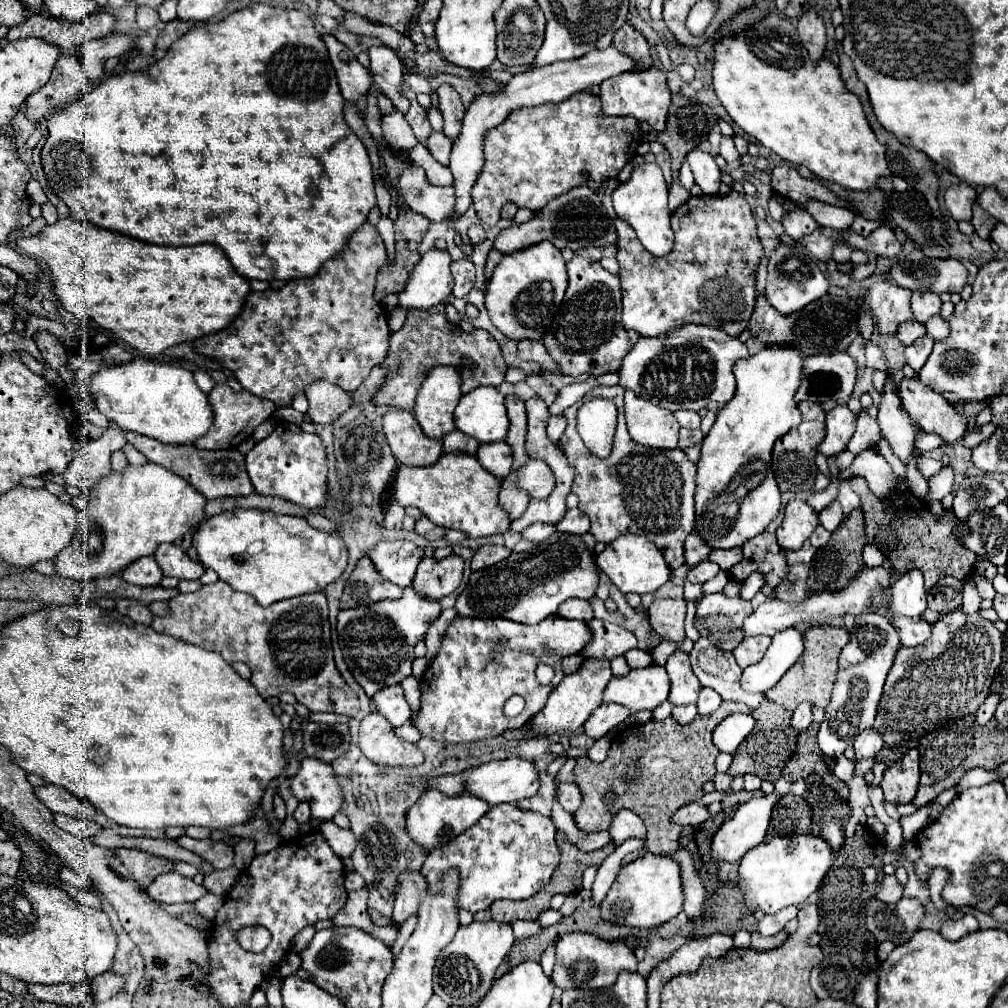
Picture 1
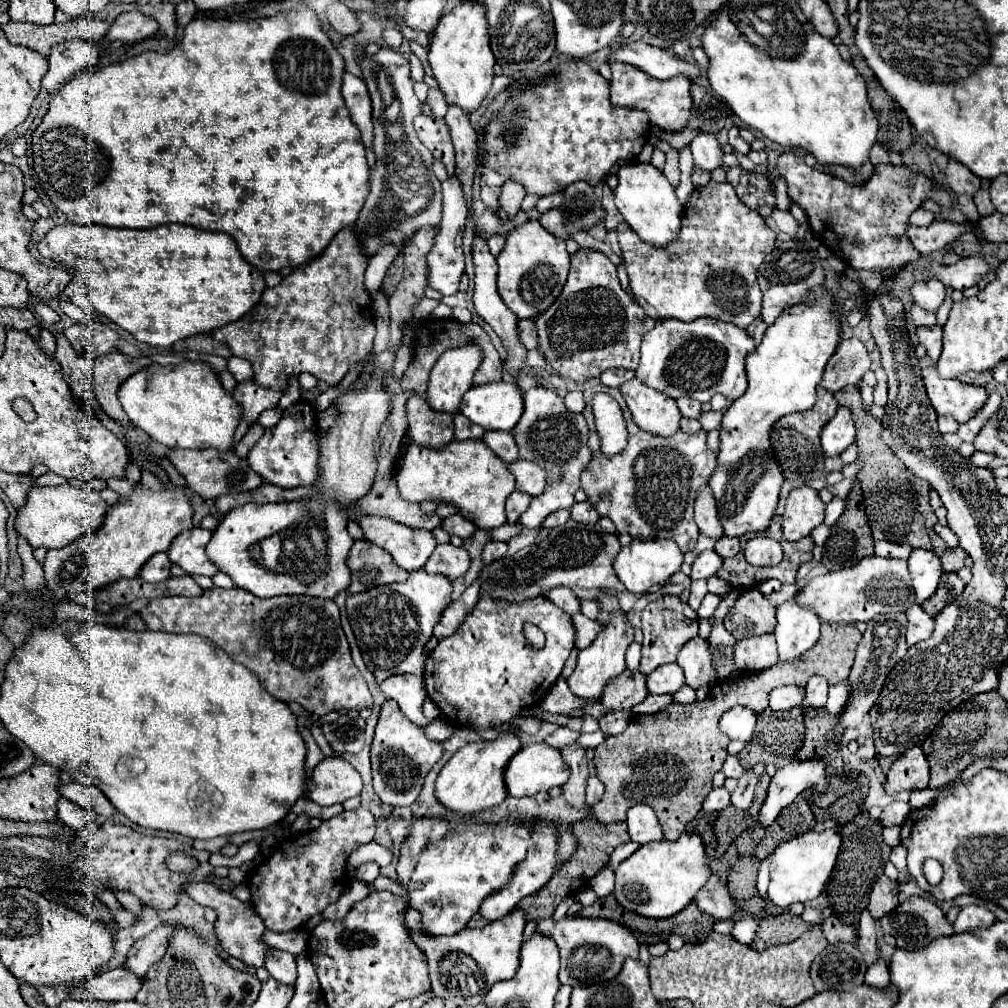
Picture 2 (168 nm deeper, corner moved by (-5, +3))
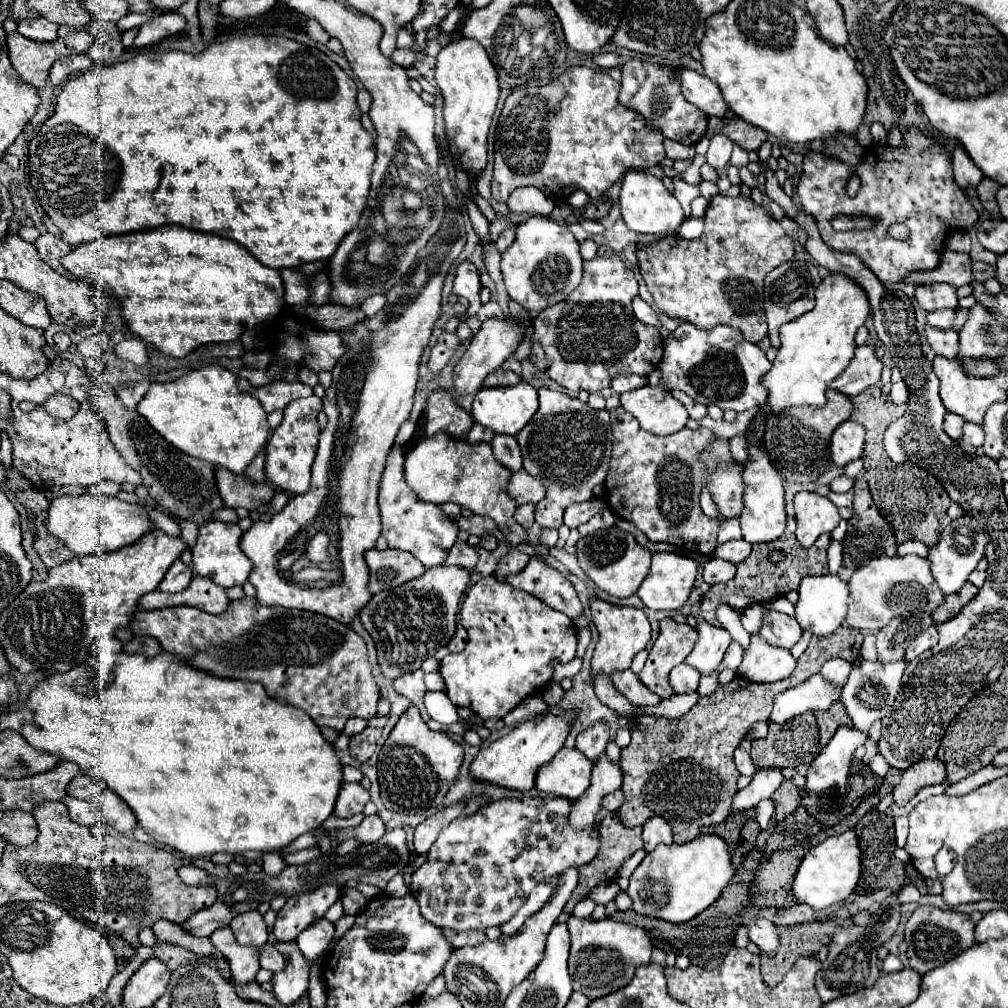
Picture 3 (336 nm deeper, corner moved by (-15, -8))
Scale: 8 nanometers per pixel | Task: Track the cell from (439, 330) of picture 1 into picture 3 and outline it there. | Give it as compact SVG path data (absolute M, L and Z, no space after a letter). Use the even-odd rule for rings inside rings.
M499 367L485 379L485 387L507 387L507 385L515 385L517 381L521 381L521 377L517 373L505 371Z

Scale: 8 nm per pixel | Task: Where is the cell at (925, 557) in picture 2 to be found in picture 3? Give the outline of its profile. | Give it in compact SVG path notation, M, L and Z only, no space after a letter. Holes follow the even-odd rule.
M967 513L953 519L951 525L941 529L941 539L937 545L929 549L929 559L931 559L933 577L945 595L957 593L963 587L967 577L977 569L979 561L985 557L985 547L987 547L985 529L975 519L971 519Z

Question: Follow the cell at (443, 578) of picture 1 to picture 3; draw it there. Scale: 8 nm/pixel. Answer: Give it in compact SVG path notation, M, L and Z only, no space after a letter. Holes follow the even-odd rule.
M455 541L455 545L447 553L445 565L459 565L465 569L473 569L477 563L477 551L465 541Z

